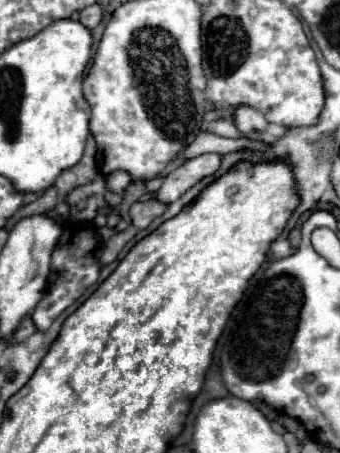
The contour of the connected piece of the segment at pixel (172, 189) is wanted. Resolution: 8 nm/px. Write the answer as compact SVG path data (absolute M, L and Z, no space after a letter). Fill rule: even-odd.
M202 154L198 158L186 160L180 168L176 168L166 176L162 188L156 192L156 198L166 204L178 200L186 190L190 190L202 178L216 174L220 162L222 162L220 154Z

